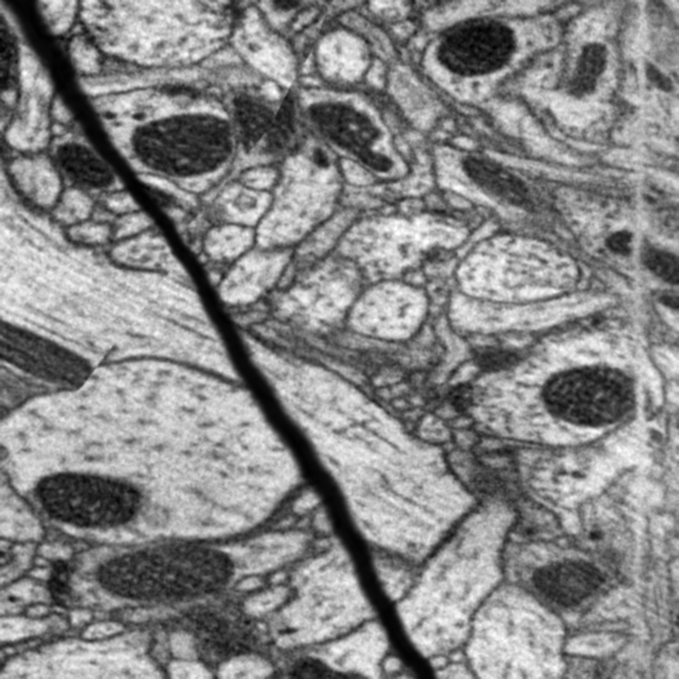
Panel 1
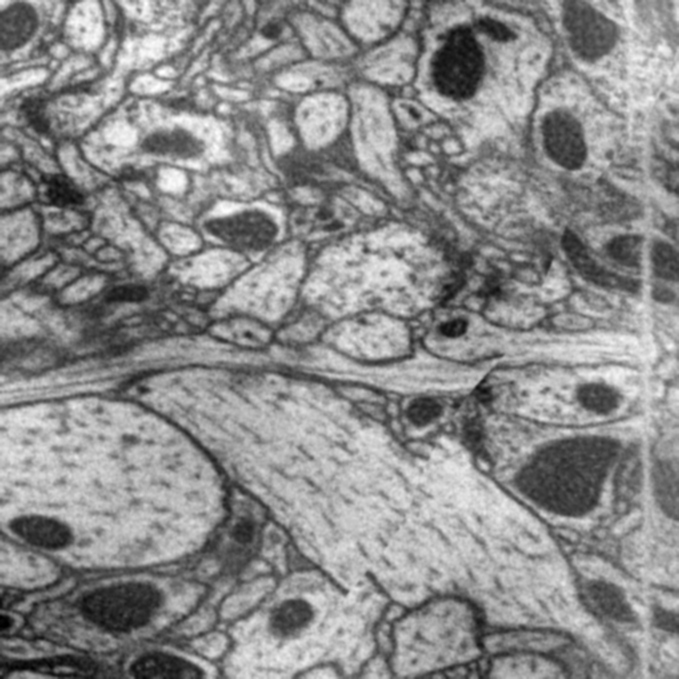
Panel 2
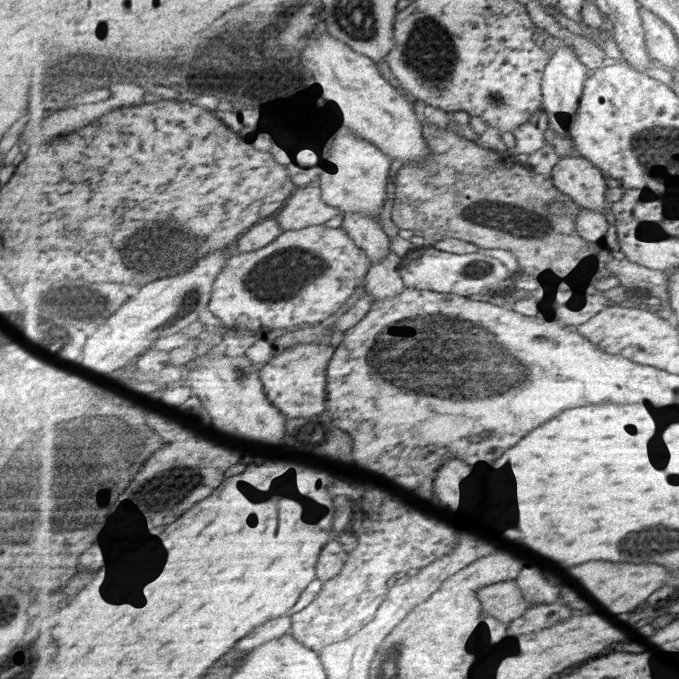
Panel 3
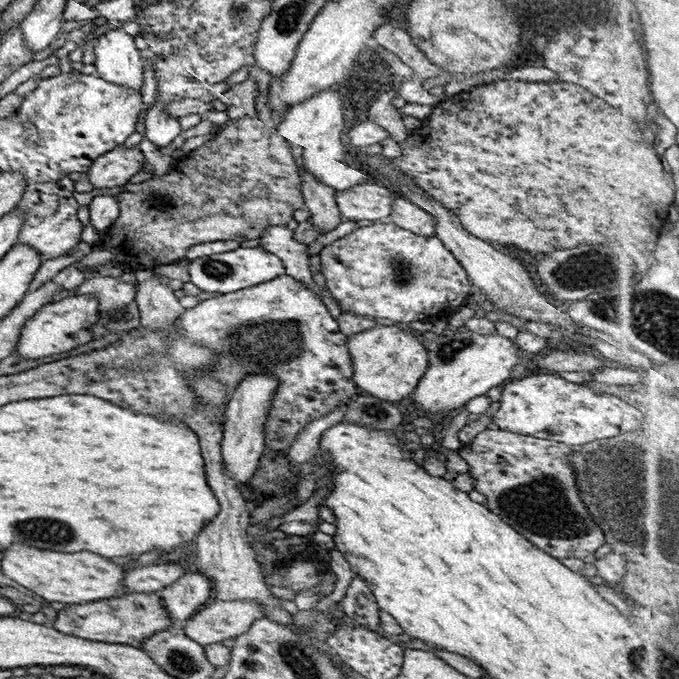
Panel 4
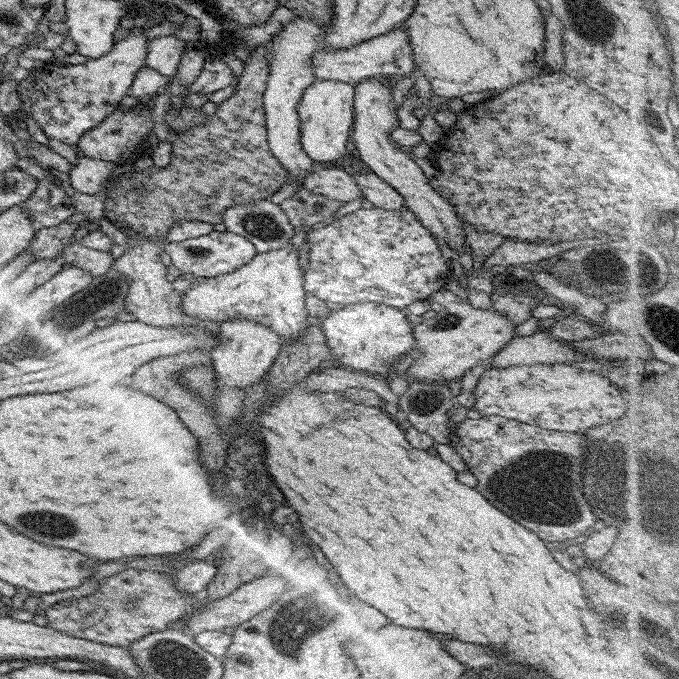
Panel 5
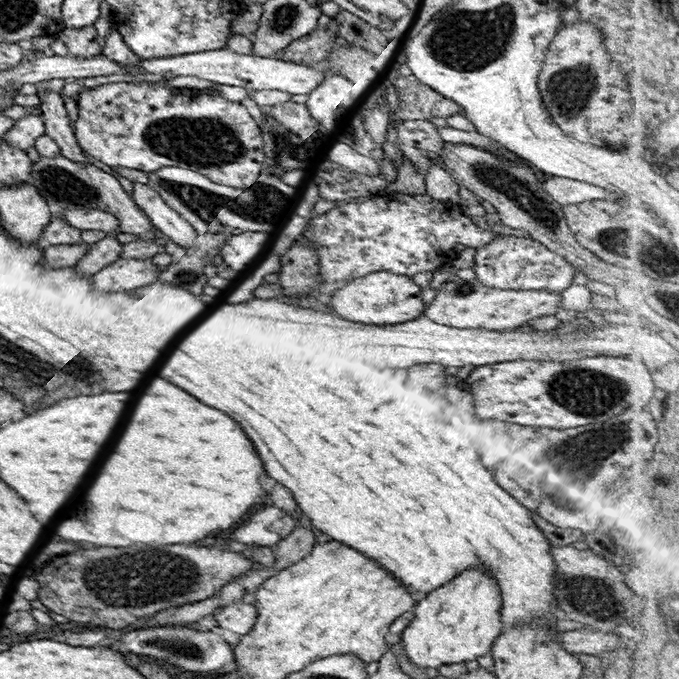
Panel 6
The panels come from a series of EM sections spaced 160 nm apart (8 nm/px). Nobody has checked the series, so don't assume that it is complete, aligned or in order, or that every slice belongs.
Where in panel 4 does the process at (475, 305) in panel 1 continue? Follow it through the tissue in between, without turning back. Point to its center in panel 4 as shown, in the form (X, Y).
(463, 365)

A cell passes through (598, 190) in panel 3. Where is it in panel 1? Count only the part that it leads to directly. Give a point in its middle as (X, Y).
(140, 131)

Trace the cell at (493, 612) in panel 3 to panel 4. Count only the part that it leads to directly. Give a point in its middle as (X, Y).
(222, 620)

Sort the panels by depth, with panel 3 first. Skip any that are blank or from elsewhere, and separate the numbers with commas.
3, 4, 5, 2, 6, 1

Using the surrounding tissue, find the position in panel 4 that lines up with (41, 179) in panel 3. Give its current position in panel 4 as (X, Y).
(617, 158)

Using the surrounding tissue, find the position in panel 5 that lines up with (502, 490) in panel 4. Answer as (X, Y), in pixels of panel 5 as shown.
(483, 476)

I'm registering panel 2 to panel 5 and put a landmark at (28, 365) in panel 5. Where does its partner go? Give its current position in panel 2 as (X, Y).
(14, 374)

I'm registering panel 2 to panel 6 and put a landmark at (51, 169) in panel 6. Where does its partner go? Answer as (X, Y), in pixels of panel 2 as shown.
(50, 171)

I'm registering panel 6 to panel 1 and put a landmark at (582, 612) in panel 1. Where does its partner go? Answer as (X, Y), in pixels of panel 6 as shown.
(598, 608)

